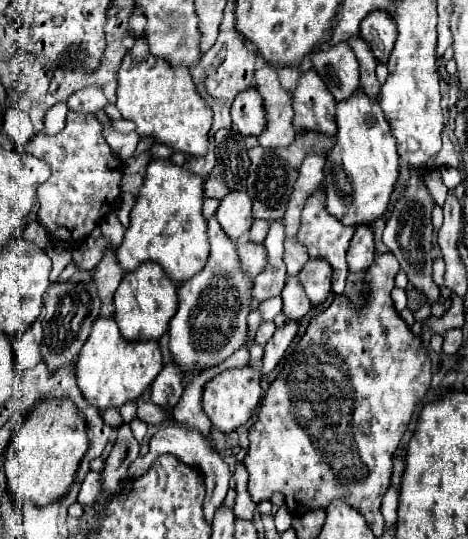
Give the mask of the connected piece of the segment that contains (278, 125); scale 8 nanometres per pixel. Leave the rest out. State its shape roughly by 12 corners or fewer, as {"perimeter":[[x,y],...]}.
{"perimeter":[[259,59],[255,79],[267,107],[265,149],[291,145],[291,97],[277,69]]}

